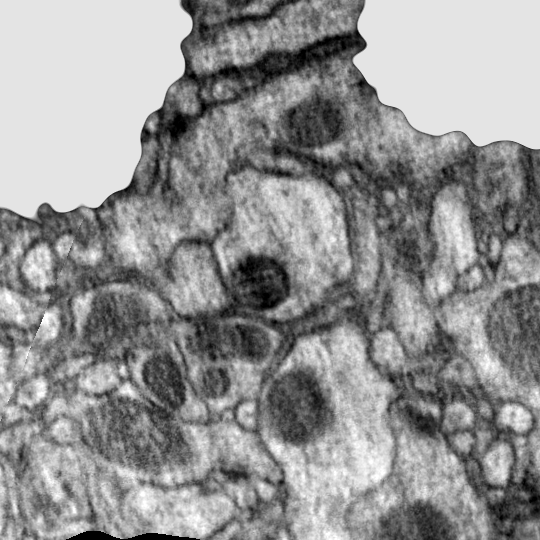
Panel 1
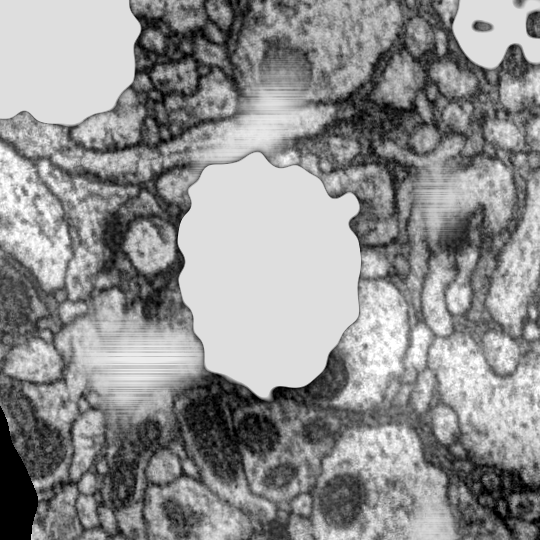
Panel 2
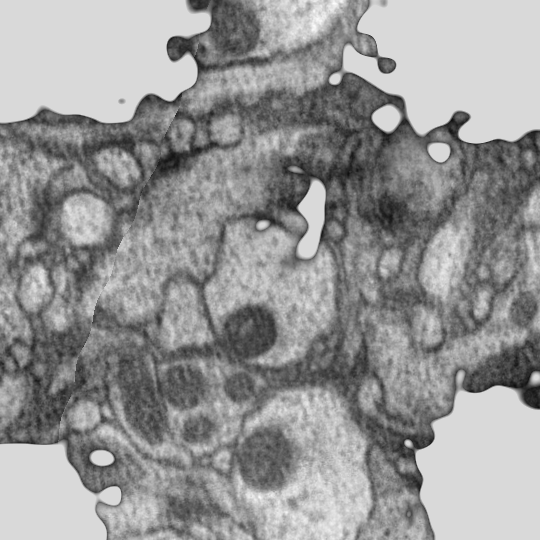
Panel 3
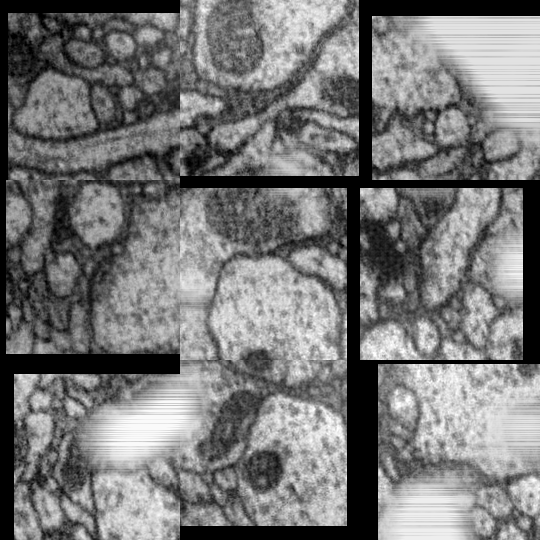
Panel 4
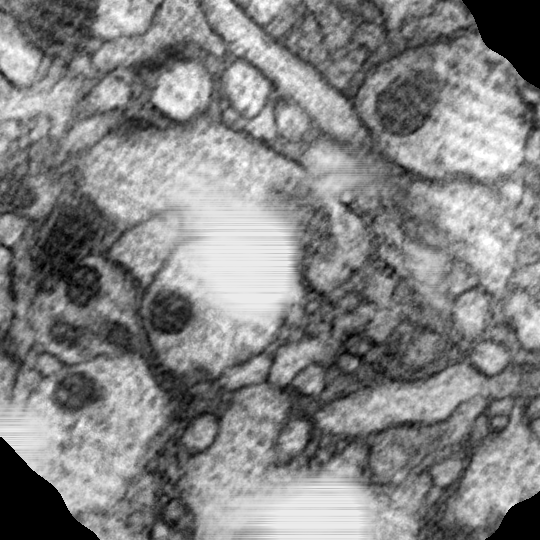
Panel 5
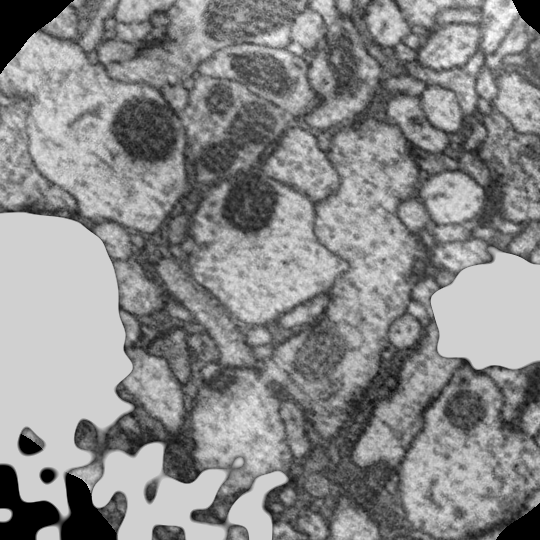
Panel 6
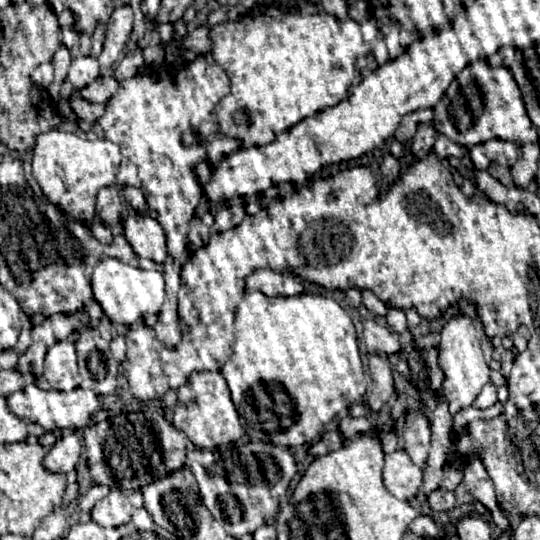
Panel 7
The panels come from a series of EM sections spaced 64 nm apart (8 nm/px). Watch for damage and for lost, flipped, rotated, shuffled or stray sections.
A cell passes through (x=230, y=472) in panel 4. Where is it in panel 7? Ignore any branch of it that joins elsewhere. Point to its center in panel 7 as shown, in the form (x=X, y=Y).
(x=266, y=538)

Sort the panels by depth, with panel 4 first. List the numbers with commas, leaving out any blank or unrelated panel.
4, 5, 2, 3, 6, 1, 7

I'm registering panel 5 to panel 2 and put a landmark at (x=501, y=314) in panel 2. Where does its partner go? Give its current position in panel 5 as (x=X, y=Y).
(x=320, y=423)

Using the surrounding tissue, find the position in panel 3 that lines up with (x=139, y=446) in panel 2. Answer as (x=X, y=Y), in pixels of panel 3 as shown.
(x=54, y=418)

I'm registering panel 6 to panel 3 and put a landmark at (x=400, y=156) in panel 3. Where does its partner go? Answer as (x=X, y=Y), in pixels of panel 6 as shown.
(x=263, y=436)

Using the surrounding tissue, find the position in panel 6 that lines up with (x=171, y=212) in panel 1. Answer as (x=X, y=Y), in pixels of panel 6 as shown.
(x=365, y=199)

